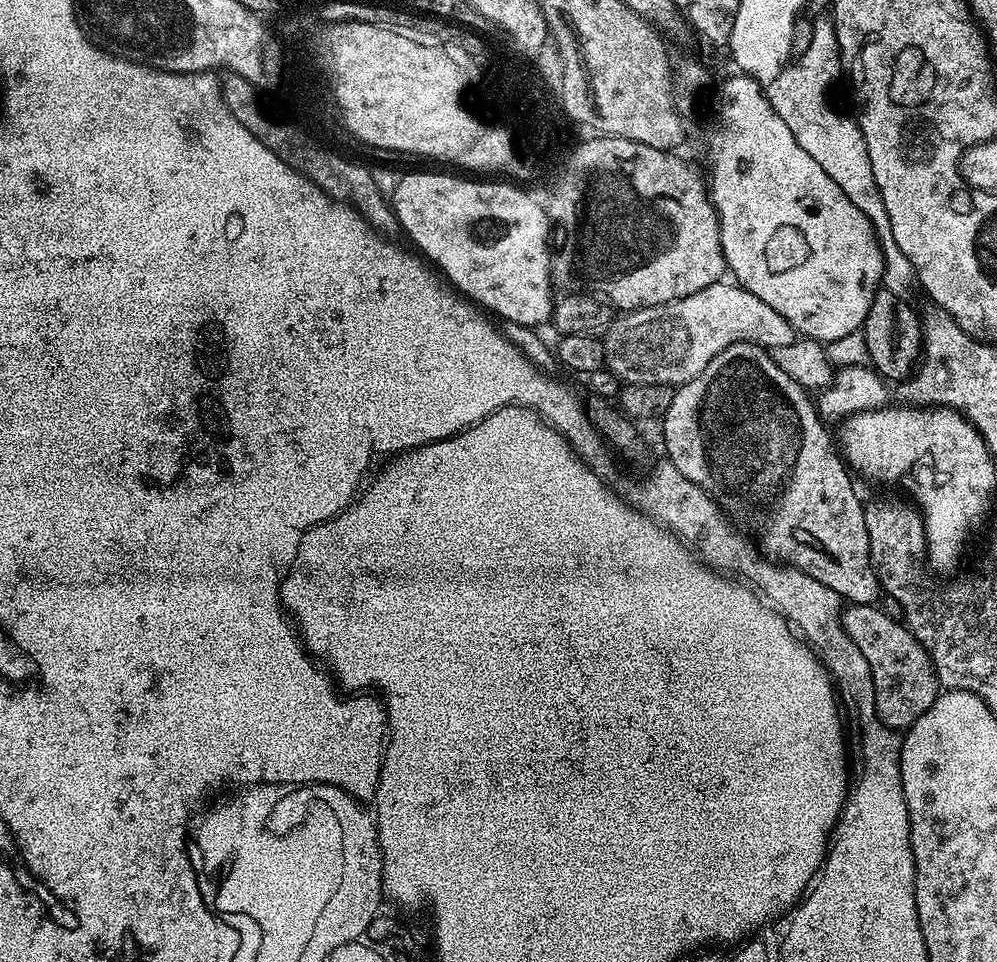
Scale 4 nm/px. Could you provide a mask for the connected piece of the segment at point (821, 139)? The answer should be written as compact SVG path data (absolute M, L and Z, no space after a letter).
M818 18L812 20L813 38L811 45L804 56L789 62L774 78L766 85L766 95L772 109L779 114L782 122L790 126L790 134L838 182L838 190L870 218L874 234L880 243L882 250L882 262L884 273L880 279L881 285L890 294L898 294L898 298L908 300L912 291L917 291L918 281L914 266L910 266L910 258L902 254L898 242L894 242L894 230L890 230L890 214L886 214L886 202L882 202L882 194L878 190L878 182L874 182L874 170L870 170L870 154L866 154L866 142L862 138L862 130L857 126L855 119L847 111L839 112L832 105L832 87L842 80L842 61L840 47L836 37L836 27L831 19Z

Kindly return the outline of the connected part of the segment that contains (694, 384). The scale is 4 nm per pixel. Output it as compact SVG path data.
M745 340L726 346L726 350L722 350L722 354L715 356L710 362L710 366L706 366L706 370L702 370L702 374L698 374L698 378L679 385L673 391L670 410L666 410L662 421L664 448L668 451L666 460L678 470L682 470L682 474L686 474L686 478L690 478L690 482L694 482L694 486L698 486L707 496L711 496L725 516L743 525L754 537L755 543L771 559L787 567L802 570L802 574L810 574L810 578L814 578L814 582L822 582L822 586L830 586L830 590L834 590L834 594L838 594L841 601L848 604L875 605L879 601L876 599L882 596L882 589L880 580L876 577L876 571L872 569L870 538L866 534L866 518L864 517L865 505L860 504L860 496L856 493L855 486L852 485L851 478L853 479L853 477L850 475L849 465L838 451L837 445L836 448L832 445L832 436L824 429L826 427L825 421L822 419L813 397L811 400L808 396L811 395L805 388L798 382L794 382L794 378L790 378L790 374L786 374L786 370L782 370L782 366L778 366L775 355L769 349L761 348L760 345L751 344Z

